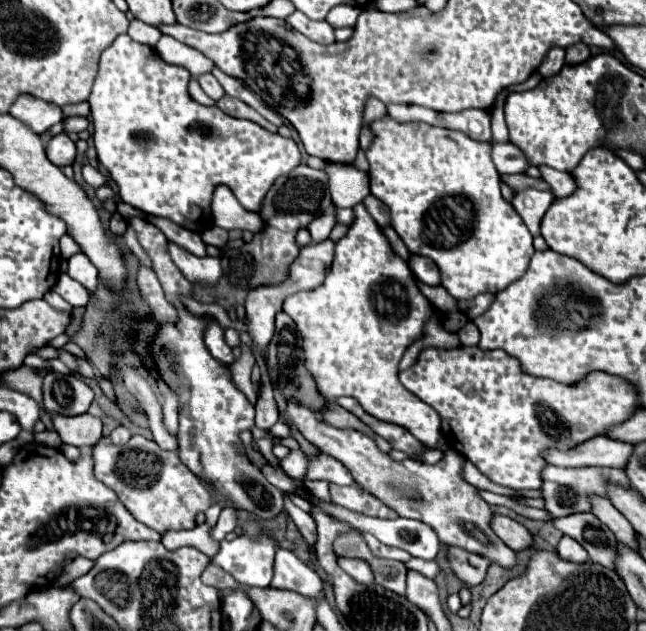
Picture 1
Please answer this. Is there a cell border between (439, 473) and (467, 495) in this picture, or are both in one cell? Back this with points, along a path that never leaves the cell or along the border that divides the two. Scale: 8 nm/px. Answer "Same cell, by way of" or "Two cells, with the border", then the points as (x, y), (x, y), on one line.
Same cell, by way of (454, 485)

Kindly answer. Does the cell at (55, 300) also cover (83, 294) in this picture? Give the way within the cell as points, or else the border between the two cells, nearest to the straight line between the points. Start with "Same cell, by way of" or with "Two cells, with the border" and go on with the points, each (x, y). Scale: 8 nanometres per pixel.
Two cells, with the border (53, 290), (61, 295), (73, 308)

